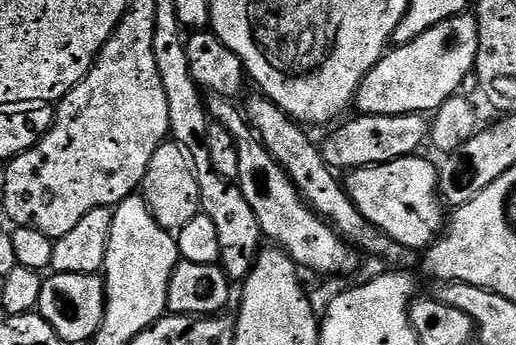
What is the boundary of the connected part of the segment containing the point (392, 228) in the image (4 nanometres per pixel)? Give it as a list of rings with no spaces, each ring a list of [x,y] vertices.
[[[413,155],[394,159],[390,163],[382,163],[381,165],[367,165],[364,169],[351,170],[347,174],[348,181],[346,177],[346,192],[349,199],[358,207],[360,214],[371,225],[381,229],[387,237],[394,238],[408,251],[412,251],[412,249],[427,250],[432,242],[441,236],[446,225],[446,213],[444,217],[446,209],[438,192],[437,166],[435,164],[432,166],[426,158],[420,156]]]

